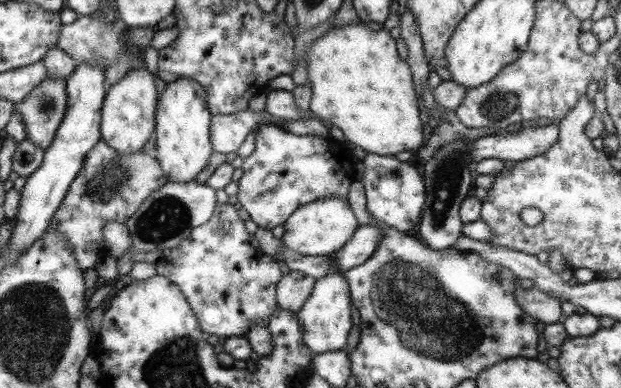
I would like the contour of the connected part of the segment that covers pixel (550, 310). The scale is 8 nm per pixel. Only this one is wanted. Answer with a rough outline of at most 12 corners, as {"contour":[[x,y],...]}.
{"contour":[[515,284],[518,304],[547,325],[562,320],[564,307],[533,286]]}

